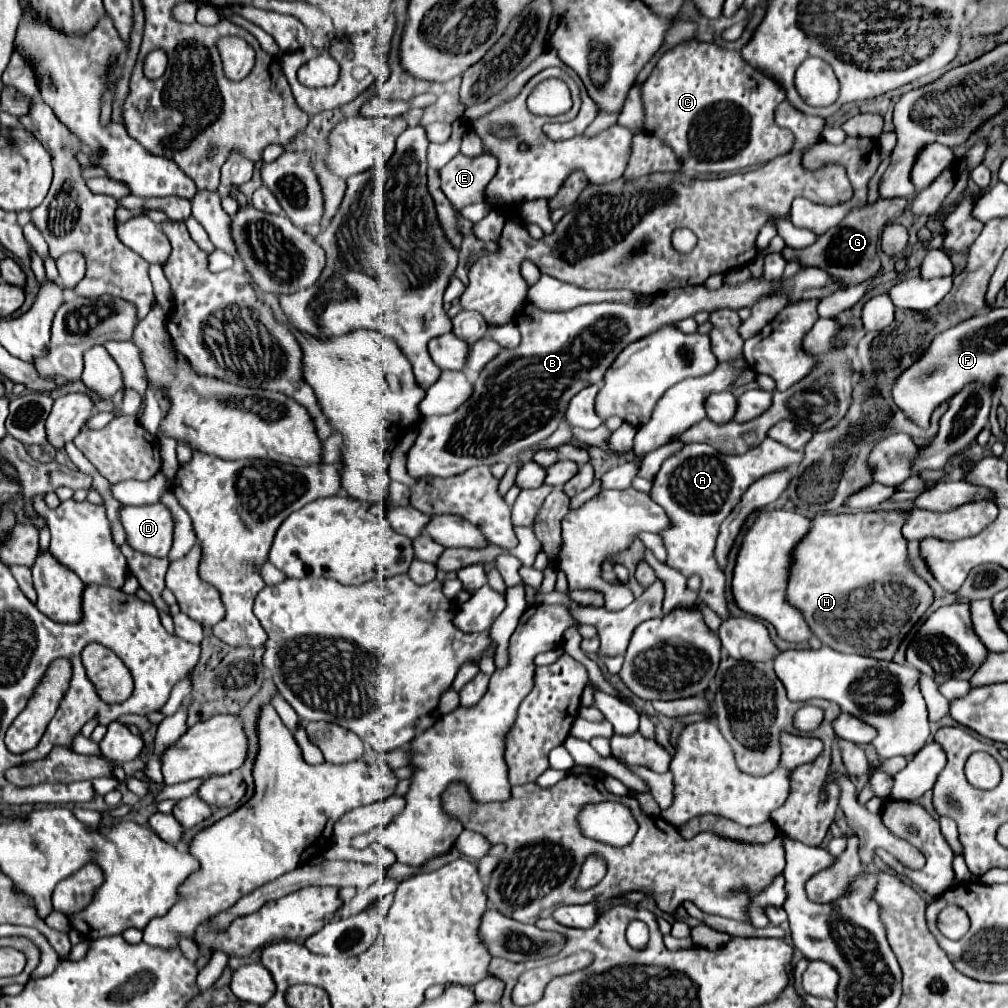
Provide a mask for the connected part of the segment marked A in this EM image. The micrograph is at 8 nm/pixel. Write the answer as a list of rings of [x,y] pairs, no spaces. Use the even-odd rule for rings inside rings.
[[[766,438],[758,448],[752,448],[744,456],[720,454],[708,444],[686,444],[682,452],[674,454],[662,464],[660,472],[654,478],[650,498],[666,508],[666,514],[670,520],[674,520],[674,528],[670,528],[670,532],[660,532],[668,550],[666,564],[686,572],[686,576],[700,574],[700,600],[704,600],[704,604],[708,604],[722,620],[730,618],[730,610],[726,602],[726,576],[720,572],[714,560],[714,546],[720,524],[732,512],[752,482],[766,474],[794,468],[802,462],[802,458],[802,452],[790,450],[770,438]]]

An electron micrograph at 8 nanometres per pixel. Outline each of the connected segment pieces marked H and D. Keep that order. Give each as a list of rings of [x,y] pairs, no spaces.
[[[870,510],[870,512],[856,512],[856,514],[822,514],[822,516],[816,516],[812,520],[810,536],[806,536],[806,540],[794,550],[794,572],[792,572],[790,584],[788,584],[788,600],[796,608],[802,608],[802,614],[806,616],[806,622],[810,624],[812,632],[822,640],[824,646],[830,646],[832,650],[844,652],[844,654],[860,654],[860,656],[870,656],[870,658],[878,658],[878,660],[892,660],[892,656],[896,654],[896,650],[902,644],[904,636],[924,616],[924,612],[932,606],[932,602],[934,602],[932,588],[914,572],[914,568],[908,560],[908,542],[902,536],[902,526],[904,526],[908,516],[910,516],[910,510],[908,512]]]
[[[166,504],[124,506],[120,512],[128,544],[150,556],[164,558],[172,548],[174,516]]]

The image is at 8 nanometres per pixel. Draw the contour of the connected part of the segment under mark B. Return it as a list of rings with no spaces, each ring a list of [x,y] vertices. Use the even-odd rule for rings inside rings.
[[[806,268],[800,270],[794,278],[782,282],[766,282],[750,278],[746,284],[740,284],[738,288],[726,288],[720,290],[708,290],[704,286],[686,286],[686,288],[674,288],[660,296],[654,296],[654,300],[646,306],[632,306],[632,304],[614,304],[614,302],[602,302],[602,304],[582,304],[568,312],[546,312],[536,306],[524,306],[520,310],[520,322],[522,322],[522,344],[514,350],[502,350],[478,376],[474,384],[474,396],[468,400],[458,412],[446,414],[446,416],[428,416],[422,420],[422,428],[418,430],[418,438],[414,440],[412,448],[406,452],[406,470],[412,478],[426,478],[426,476],[438,476],[438,478],[450,478],[456,474],[466,472],[472,466],[478,464],[496,464],[506,458],[514,458],[522,450],[528,450],[542,440],[546,440],[562,422],[564,412],[568,408],[568,402],[574,394],[578,394],[582,388],[602,382],[604,372],[610,368],[618,352],[626,348],[630,342],[640,340],[642,336],[648,336],[650,332],[656,332],[662,324],[674,324],[678,320],[690,318],[700,310],[720,310],[720,308],[732,308],[740,310],[744,306],[752,306],[758,298],[764,294],[770,294],[784,286],[784,290],[790,296],[790,302],[800,298],[826,298],[836,288],[830,288],[830,276],[826,272],[818,272],[818,268]]]

